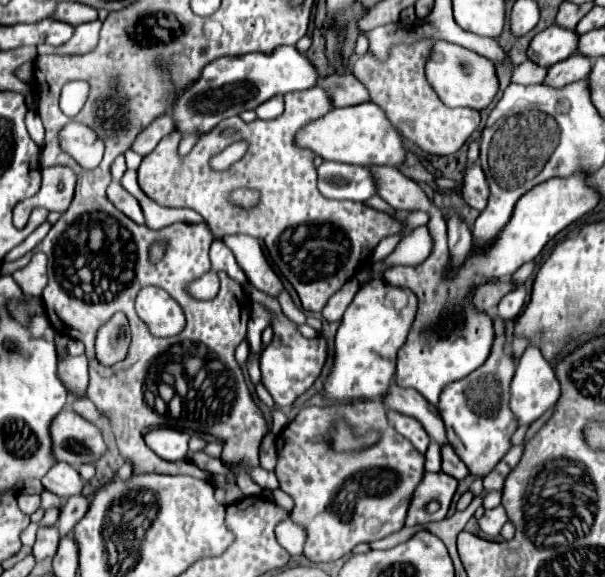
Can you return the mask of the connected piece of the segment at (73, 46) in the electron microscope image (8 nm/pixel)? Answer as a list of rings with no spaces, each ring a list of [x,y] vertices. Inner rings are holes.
[[[100,20],[80,24],[80,26],[76,26],[74,36],[66,44],[62,44],[58,48],[42,44],[42,46],[38,46],[38,54],[84,54],[84,52],[90,52],[98,44],[100,26],[102,26]]]

